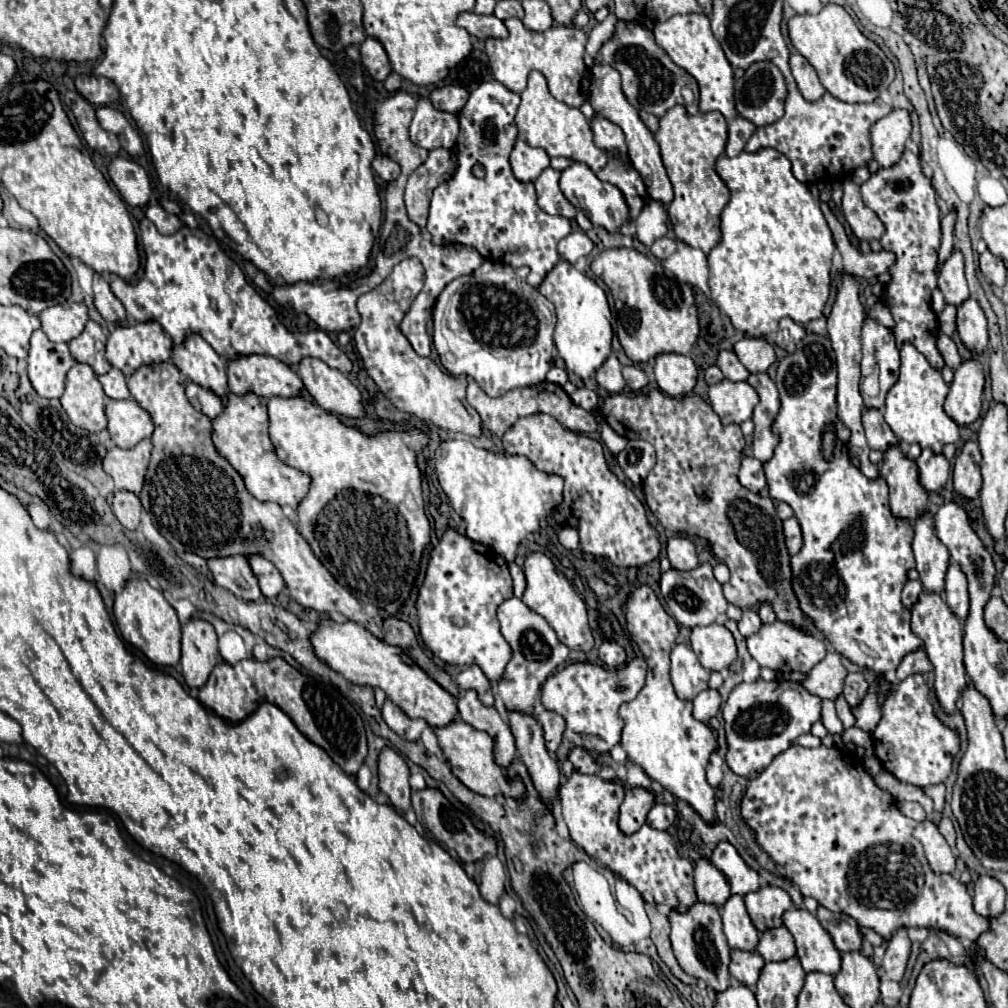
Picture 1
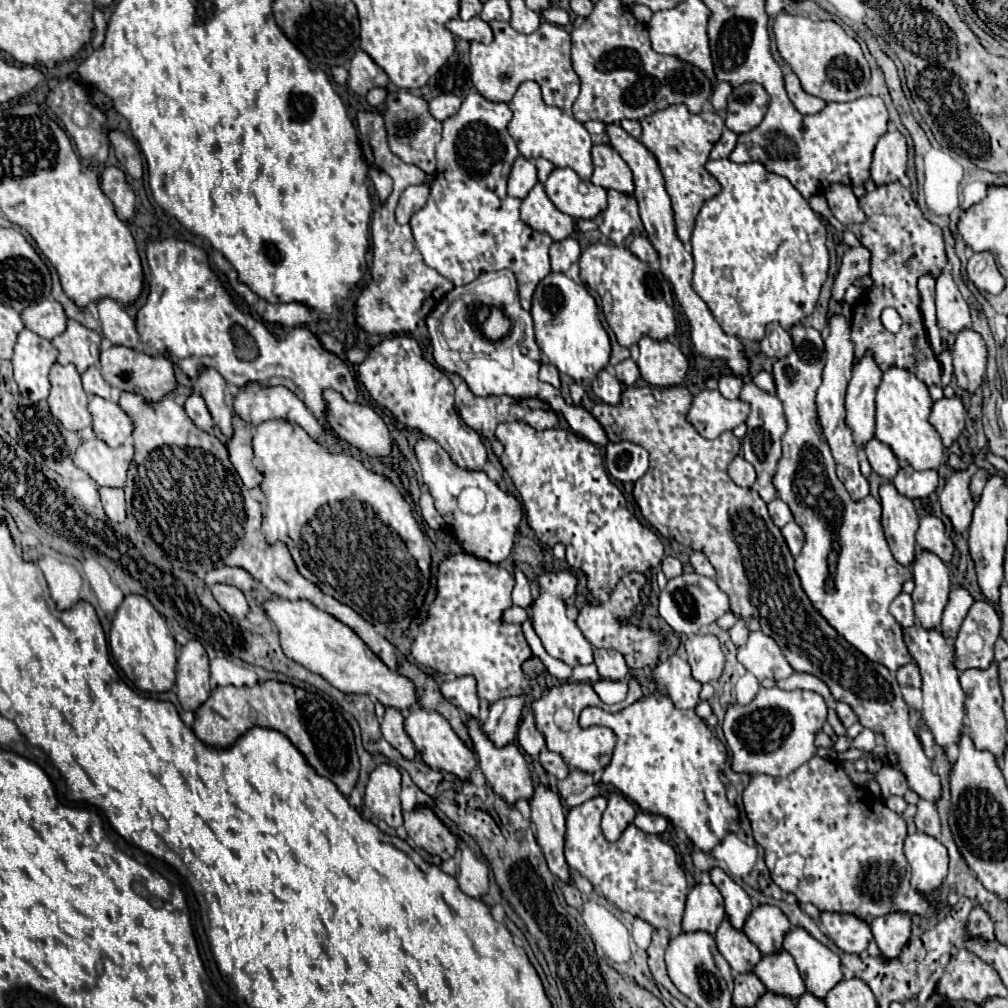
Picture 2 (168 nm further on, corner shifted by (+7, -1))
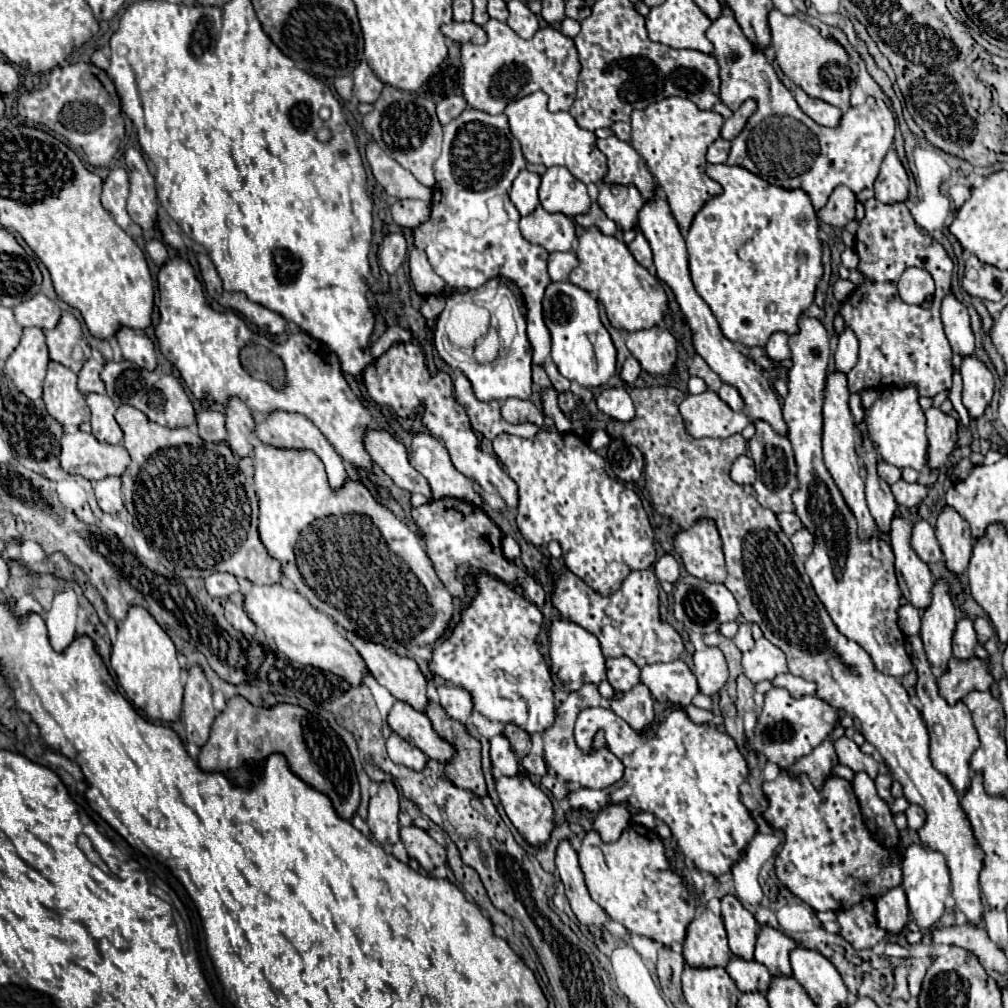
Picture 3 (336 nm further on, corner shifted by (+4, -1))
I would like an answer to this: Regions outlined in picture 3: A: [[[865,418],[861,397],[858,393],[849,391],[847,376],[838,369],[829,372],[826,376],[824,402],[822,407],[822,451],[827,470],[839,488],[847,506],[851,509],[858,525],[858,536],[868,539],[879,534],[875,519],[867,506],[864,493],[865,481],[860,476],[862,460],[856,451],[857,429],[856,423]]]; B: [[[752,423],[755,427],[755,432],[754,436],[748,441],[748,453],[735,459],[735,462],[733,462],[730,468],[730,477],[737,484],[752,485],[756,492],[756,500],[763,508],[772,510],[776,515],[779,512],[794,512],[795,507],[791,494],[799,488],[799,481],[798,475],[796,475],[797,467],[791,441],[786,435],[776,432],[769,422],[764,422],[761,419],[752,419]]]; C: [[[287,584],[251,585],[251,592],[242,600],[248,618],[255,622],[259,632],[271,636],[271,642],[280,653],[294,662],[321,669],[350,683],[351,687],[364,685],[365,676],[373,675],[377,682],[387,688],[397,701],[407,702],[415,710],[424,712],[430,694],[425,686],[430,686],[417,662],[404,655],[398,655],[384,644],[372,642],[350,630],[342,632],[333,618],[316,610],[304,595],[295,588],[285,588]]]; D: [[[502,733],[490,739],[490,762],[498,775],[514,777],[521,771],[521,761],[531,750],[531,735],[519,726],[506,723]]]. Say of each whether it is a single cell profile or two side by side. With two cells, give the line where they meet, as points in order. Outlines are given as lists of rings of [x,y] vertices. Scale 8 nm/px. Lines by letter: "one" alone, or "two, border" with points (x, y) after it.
A: two, border (852, 393), (849, 396), (848, 405), (855, 423)
B: two, border (748, 453), (755, 468), (755, 478), (752, 485)
C: two, border (345, 632), (345, 637), (362, 657), (371, 673)
D: two, border (503, 732), (515, 757), (520, 762)

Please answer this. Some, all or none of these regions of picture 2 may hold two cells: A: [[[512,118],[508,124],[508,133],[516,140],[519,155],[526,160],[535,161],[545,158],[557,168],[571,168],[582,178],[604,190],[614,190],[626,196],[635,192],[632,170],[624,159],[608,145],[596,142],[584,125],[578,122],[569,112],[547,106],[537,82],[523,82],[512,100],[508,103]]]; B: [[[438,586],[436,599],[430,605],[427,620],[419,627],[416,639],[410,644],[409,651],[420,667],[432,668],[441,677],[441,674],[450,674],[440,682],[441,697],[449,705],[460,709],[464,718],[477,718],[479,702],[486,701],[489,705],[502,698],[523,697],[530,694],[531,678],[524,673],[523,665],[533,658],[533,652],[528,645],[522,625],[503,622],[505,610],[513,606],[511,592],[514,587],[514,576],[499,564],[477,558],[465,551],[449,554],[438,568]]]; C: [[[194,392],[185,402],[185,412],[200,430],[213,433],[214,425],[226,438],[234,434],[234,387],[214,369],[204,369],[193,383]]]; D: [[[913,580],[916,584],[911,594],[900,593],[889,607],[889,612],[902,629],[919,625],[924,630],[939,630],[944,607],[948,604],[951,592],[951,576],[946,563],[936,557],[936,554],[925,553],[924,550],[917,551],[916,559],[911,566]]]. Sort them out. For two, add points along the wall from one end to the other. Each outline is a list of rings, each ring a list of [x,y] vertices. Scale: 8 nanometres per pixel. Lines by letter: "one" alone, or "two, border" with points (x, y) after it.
A: two, border (594, 142), (590, 151), (593, 169), (589, 179)
B: two, border (450, 677), (452, 675), (470, 675), (475, 680), (476, 696), (480, 700)
C: two, border (194, 392), (196, 391), (205, 402), (205, 406), (214, 424)
D: two, border (911, 594), (912, 607), (917, 624)

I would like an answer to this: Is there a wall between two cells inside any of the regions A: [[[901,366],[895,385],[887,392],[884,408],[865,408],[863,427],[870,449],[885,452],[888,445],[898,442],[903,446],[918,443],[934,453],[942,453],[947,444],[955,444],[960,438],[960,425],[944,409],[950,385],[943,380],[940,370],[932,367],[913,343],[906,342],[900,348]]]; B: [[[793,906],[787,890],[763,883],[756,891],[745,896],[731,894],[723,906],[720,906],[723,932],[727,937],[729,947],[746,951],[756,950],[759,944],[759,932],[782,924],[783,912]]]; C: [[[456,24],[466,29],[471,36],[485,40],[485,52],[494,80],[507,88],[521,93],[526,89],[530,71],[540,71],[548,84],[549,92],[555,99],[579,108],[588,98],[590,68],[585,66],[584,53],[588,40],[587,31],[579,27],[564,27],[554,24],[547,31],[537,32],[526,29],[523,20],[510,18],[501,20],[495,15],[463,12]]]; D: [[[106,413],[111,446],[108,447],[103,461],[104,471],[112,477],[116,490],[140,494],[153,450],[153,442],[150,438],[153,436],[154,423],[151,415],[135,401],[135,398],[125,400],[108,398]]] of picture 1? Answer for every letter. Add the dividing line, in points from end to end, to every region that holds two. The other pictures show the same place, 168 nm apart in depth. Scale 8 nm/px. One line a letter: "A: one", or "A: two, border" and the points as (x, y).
A: two, border (883, 409), (884, 421), (898, 441)
B: two, border (744, 896), (744, 906), (750, 921), (759, 931)
C: two, border (504, 20), (504, 25), (508, 31), (507, 35), (504, 38), (490, 37), (485, 40)
D: two, border (149, 438), (143, 438), (131, 448), (120, 448), (113, 444), (111, 445)

